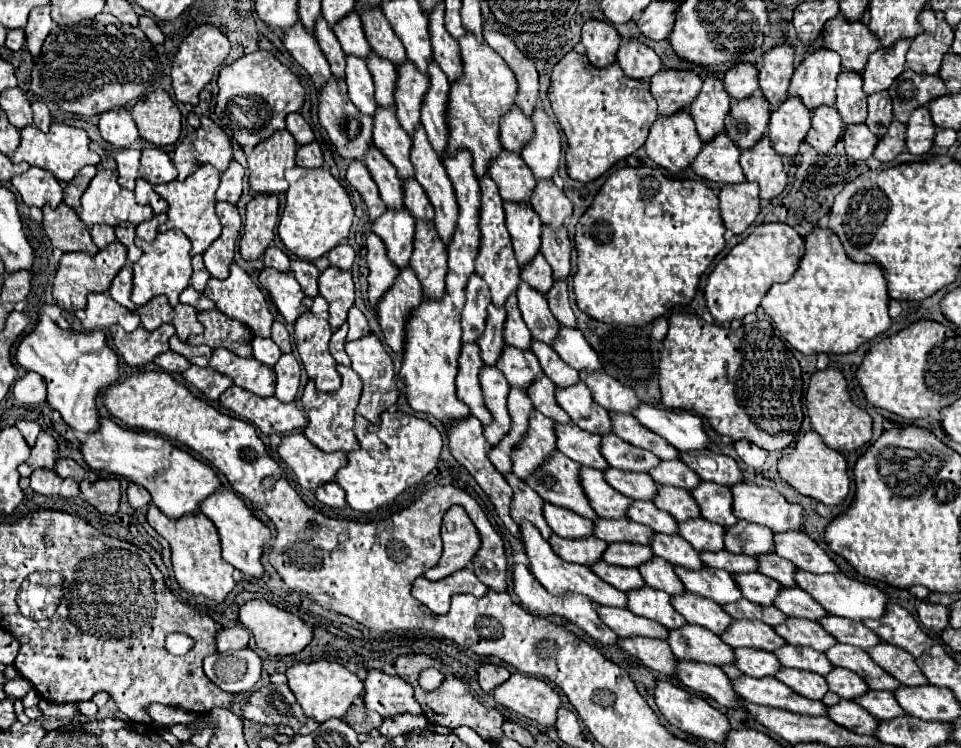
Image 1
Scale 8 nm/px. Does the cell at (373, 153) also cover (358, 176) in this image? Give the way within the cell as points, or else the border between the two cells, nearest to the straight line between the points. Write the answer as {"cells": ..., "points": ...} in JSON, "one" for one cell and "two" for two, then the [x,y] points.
{"cells":"two","points":[[362,160],[371,173],[375,184],[377,184],[379,194],[386,204],[386,208]]}

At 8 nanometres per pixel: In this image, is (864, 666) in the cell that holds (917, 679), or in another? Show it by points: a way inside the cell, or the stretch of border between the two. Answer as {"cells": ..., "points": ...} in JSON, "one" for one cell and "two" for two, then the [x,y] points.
{"cells":"two","points":[[867,651],[873,662],[883,668],[888,675],[891,675],[892,679],[898,680],[900,684]]}

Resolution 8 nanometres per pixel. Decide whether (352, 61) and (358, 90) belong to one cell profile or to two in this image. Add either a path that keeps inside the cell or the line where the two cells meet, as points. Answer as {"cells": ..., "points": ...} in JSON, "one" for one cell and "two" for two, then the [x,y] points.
{"cells":"one","points":[[353,78]]}

